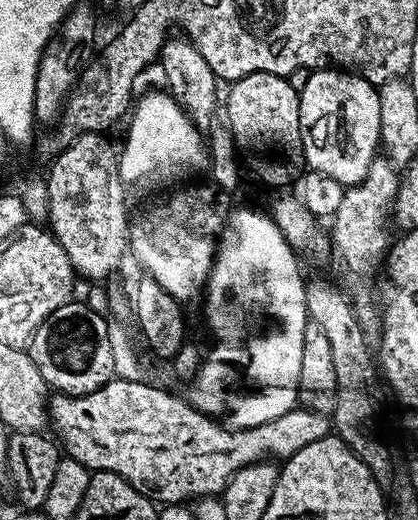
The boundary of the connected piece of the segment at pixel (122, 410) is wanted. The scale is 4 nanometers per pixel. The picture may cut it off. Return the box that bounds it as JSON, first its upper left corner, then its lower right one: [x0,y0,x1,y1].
[48,379,332,503]

